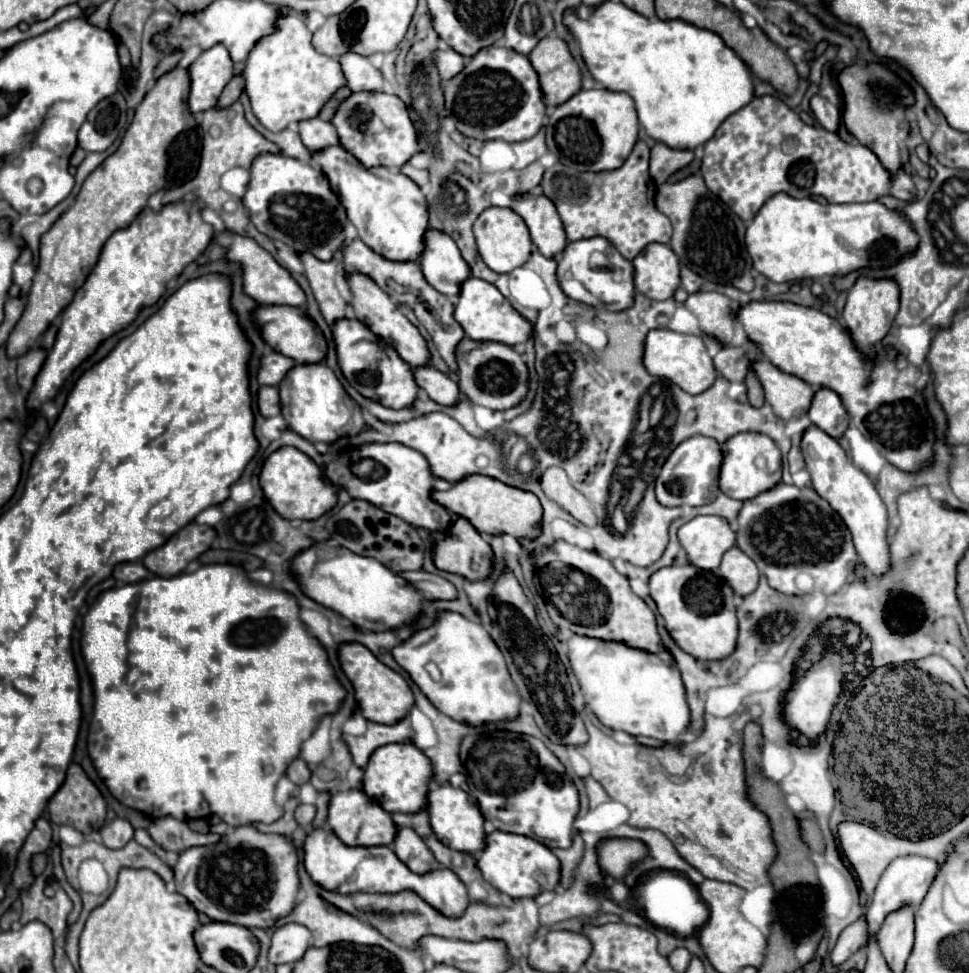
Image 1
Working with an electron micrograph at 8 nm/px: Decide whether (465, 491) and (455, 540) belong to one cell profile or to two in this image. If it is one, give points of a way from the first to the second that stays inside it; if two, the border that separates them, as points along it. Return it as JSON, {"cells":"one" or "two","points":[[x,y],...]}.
{"cells":"two","points":[[456,517],[465,518],[479,533],[486,537]]}

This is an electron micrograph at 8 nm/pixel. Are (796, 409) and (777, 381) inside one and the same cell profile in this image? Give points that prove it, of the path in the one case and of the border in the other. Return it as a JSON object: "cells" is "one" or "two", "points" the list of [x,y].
{"cells":"one","points":[[792,394]]}

